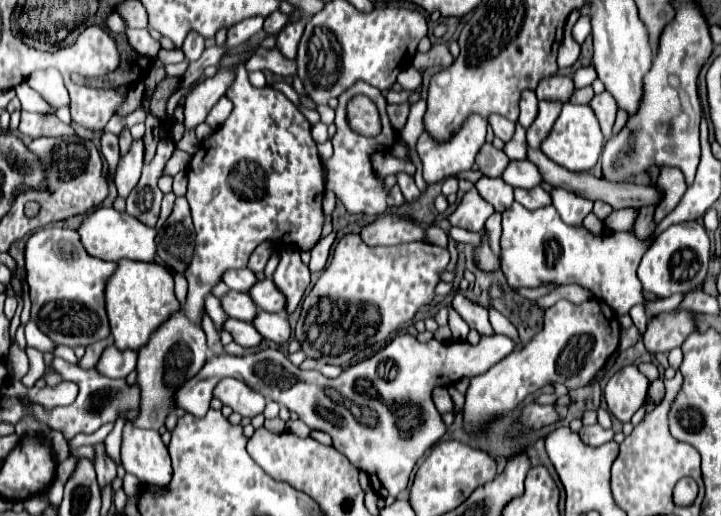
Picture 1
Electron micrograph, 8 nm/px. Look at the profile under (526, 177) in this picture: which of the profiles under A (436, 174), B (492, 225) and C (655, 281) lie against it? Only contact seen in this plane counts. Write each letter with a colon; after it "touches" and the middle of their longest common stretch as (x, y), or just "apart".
A: apart
B: apart
C: apart

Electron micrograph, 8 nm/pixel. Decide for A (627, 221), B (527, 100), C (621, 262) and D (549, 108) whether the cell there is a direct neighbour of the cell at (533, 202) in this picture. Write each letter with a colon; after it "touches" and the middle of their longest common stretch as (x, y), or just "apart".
A: apart
B: apart
C: touches (528, 208)
D: apart

